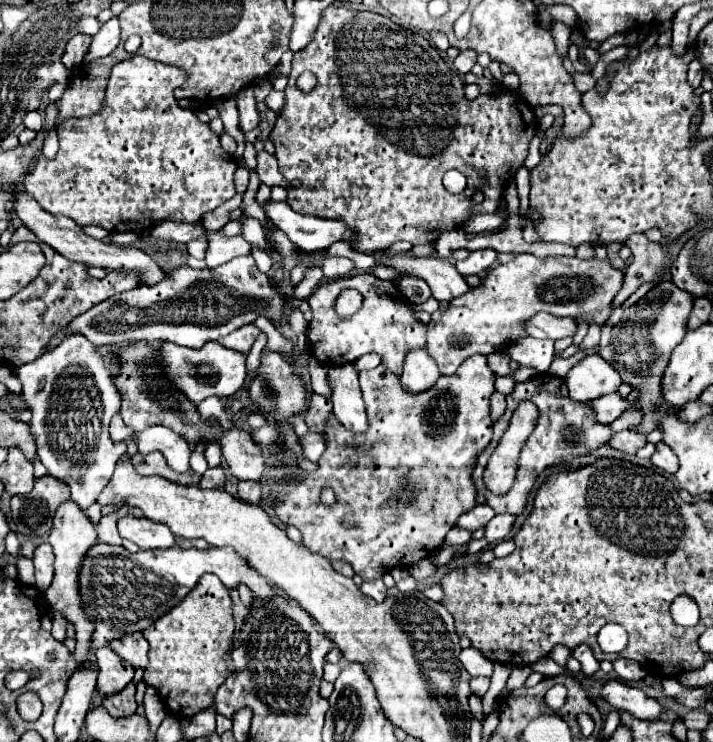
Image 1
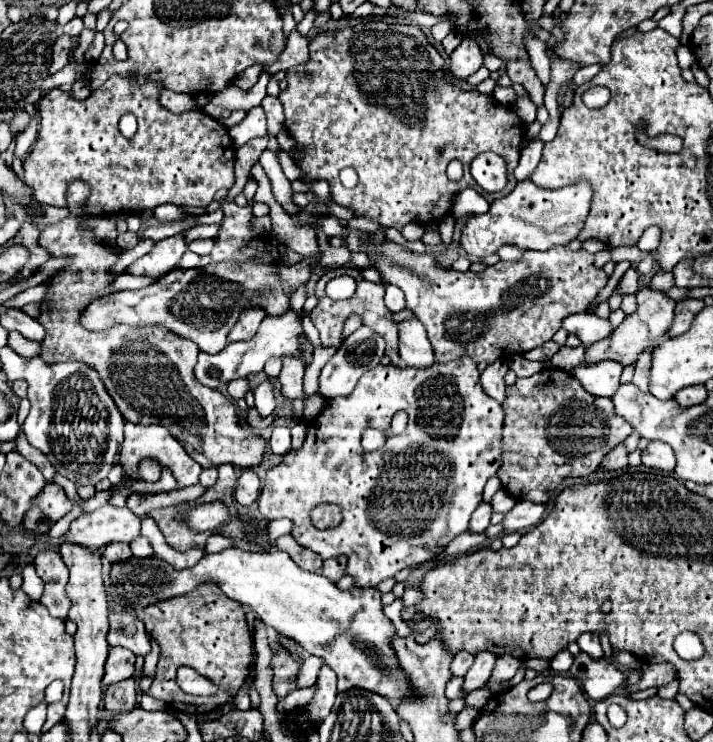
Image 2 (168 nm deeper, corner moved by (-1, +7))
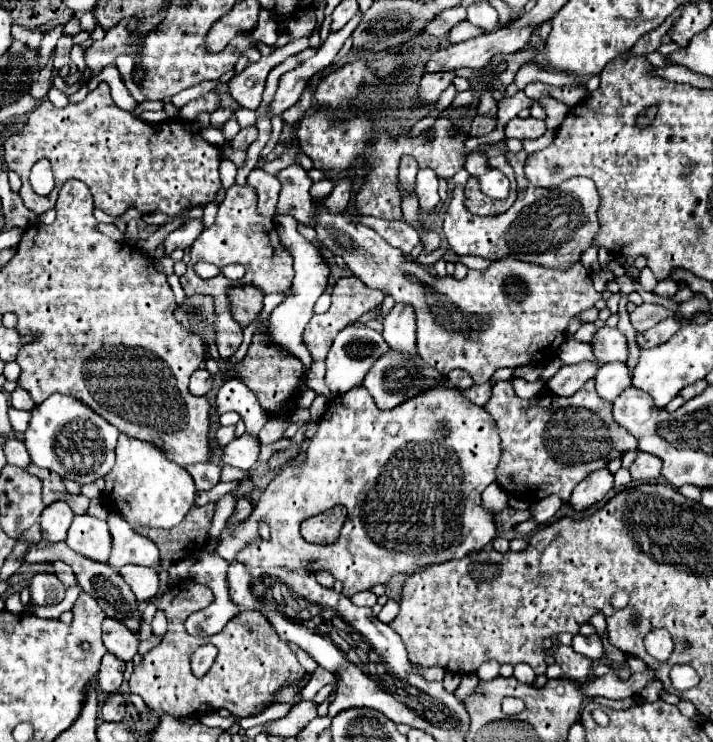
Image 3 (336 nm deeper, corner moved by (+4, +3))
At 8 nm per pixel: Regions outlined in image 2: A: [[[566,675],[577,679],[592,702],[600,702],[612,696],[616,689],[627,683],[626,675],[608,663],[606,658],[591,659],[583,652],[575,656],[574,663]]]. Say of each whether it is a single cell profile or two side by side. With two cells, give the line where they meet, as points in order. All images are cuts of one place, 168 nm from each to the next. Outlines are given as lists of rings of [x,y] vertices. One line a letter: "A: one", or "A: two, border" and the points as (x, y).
A: one

